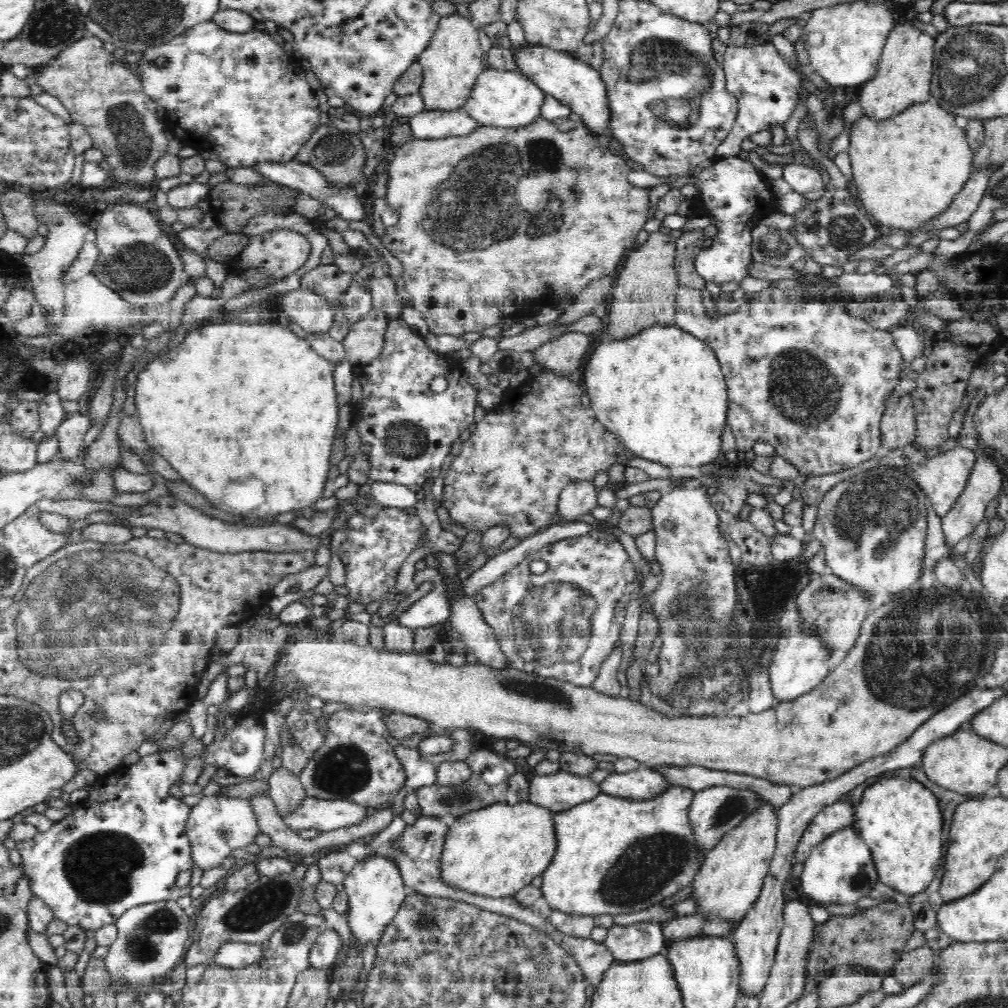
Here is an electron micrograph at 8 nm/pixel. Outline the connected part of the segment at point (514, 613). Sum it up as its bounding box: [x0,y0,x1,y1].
[474,530,636,687]

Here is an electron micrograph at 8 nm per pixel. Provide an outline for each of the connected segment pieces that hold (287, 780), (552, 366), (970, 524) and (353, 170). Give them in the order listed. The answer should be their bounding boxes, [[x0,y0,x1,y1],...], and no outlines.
[[268,768,306,817],[533,331,590,377],[941,456,1002,549],[293,124,367,187]]

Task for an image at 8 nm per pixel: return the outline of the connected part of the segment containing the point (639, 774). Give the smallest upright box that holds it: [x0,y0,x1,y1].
[600,763,672,800]

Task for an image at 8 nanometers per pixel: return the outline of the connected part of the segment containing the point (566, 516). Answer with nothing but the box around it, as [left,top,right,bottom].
[557,480,599,524]

